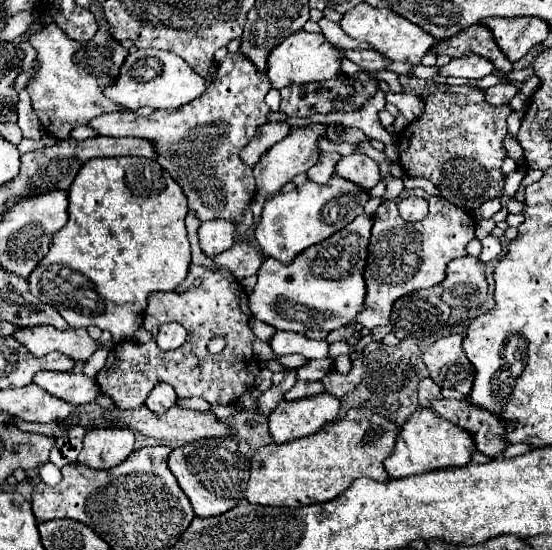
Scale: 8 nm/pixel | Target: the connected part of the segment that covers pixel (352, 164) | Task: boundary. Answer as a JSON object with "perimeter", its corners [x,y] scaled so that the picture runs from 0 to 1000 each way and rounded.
{"perimeter":[[[658,280],[621,284],[621,287],[611,295],[607,313],[611,313],[614,320],[632,324],[636,331],[658,338],[661,345],[672,345],[672,342],[690,327],[683,295],[676,295],[668,284],[658,284]]]}

